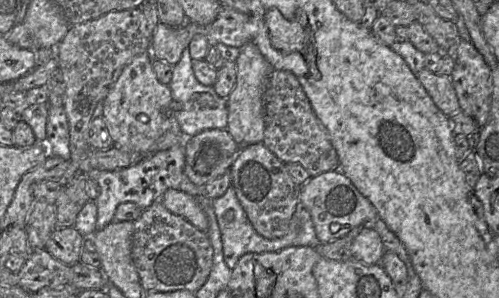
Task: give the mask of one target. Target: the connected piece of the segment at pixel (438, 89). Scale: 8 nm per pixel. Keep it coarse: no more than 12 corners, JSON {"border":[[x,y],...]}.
{"border":[[416,74],[448,117],[461,111],[450,75]]}

